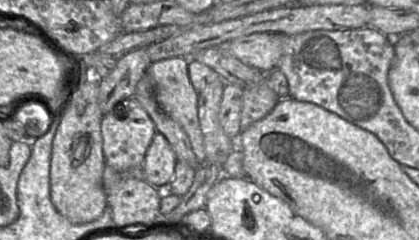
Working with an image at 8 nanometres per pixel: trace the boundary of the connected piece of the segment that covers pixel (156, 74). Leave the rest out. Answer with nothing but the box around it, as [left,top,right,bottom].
[148,57,206,165]

